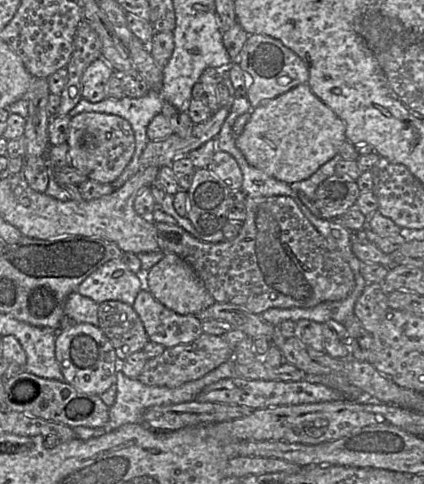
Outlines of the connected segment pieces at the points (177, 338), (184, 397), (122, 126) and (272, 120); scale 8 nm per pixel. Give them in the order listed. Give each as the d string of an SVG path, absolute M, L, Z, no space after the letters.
M147 289L140 290L134 311L141 319L149 341L171 348L191 343L202 333L202 321L193 314L178 314L158 302Z
M232 359L206 374L200 379L184 383L176 388L168 388L164 386L148 386L141 383L138 379L131 379L125 376L121 369L116 371L116 399L114 404L109 408L109 420L101 428L89 428L78 426L72 428L76 437L82 440L87 440L101 436L105 433L113 431L125 424L144 424L142 417L144 411L152 406L162 406L171 404L180 404L191 402L196 399L198 394L208 385L226 378L237 377L235 372L235 362Z
M82 112L69 122L68 165L90 180L114 182L127 167L135 151L135 137L130 123L124 118L100 112Z
M304 83L253 108L236 145L251 166L292 184L307 179L333 158L345 140L344 121Z

